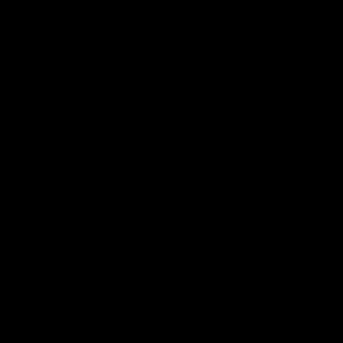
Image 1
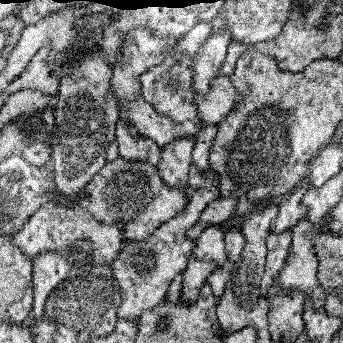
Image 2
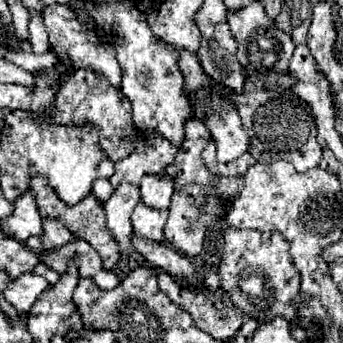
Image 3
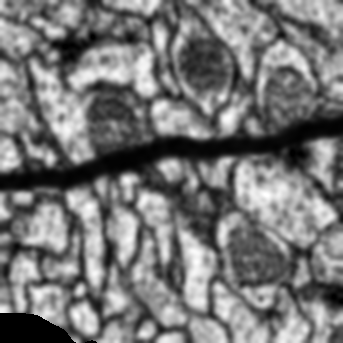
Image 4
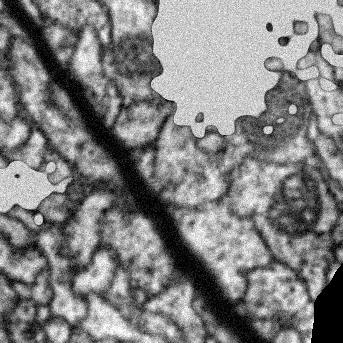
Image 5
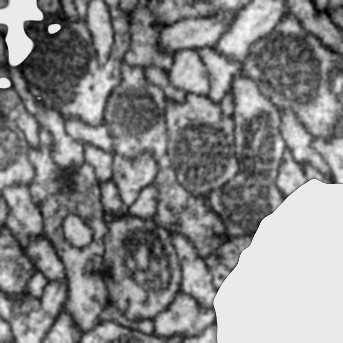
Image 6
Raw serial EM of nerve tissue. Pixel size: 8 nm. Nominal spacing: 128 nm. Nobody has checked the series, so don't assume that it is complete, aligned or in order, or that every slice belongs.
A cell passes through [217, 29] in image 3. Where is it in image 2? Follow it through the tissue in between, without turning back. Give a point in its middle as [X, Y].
[86, 114]

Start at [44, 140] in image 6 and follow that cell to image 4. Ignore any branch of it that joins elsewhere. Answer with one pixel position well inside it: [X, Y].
[80, 198]

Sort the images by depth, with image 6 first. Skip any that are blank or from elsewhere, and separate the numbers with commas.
6, 2, 4, 5, 3

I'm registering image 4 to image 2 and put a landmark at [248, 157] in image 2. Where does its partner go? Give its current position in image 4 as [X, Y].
[118, 133]

